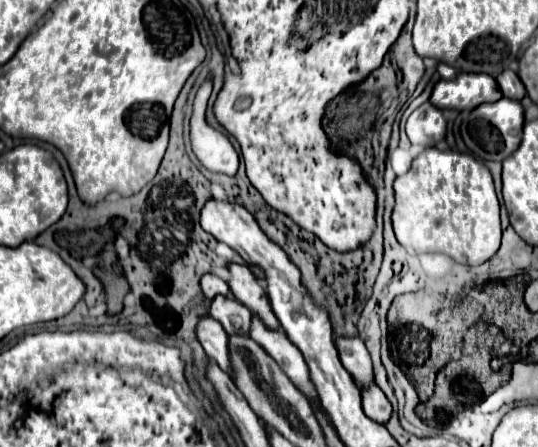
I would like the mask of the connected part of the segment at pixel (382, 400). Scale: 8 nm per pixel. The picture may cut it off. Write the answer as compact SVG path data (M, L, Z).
M372 385L370 389L362 391L362 407L364 407L364 413L372 421L382 423L382 425L386 425L386 421L392 415L392 405L378 385Z

